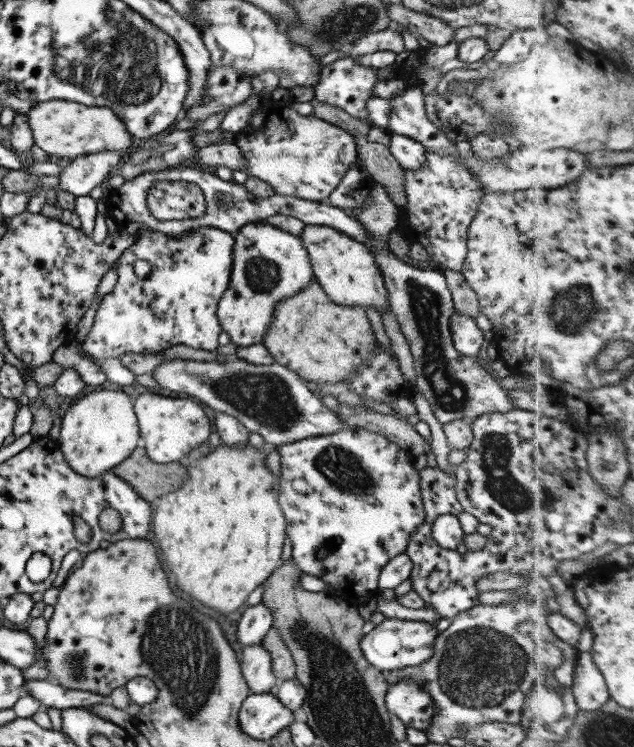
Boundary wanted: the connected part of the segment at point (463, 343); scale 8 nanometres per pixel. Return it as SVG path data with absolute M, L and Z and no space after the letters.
M453 309L453 314L448 319L448 328L453 348L462 355L475 357L483 342L483 335L474 318L455 314Z

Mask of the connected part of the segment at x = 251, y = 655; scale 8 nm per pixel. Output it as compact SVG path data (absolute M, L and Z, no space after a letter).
M261 642L243 646L241 654L239 668L249 694L267 693L271 688L277 687L279 679L270 669L271 654Z

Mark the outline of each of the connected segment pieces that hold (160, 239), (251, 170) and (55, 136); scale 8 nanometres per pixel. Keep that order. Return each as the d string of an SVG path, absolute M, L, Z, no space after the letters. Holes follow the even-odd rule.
M201 226L197 229L169 236L159 232L138 232L130 246L120 255L117 281L114 288L101 298L94 320L85 339L80 344L84 354L97 360L119 359L122 354L143 354L153 356L175 344L185 344L195 350L214 351L218 346L218 334L222 331L217 316L218 300L229 283L232 266L233 233ZM137 259L147 261L151 266L149 275L139 280L132 265Z
M290 98L284 101L271 101L268 108L259 106L258 110L249 117L247 125L242 126L242 129L235 134L233 142L245 160L245 172L249 177L253 176L269 184L275 194L324 202L331 191L338 188L343 175L351 171L349 164L357 157L355 140L349 132L345 132L339 126L319 120L313 114L301 115L293 111L288 104L291 101Z
M52 100L35 103L25 115L33 144L44 150L47 155L74 159L80 154L93 154L103 150L126 152L131 147L132 134L125 129L125 123L109 107L92 107L78 102Z

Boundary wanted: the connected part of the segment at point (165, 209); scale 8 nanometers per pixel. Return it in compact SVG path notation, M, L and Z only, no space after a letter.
M155 182L145 196L149 213L163 220L185 220L203 216L205 200L202 190L193 183Z

